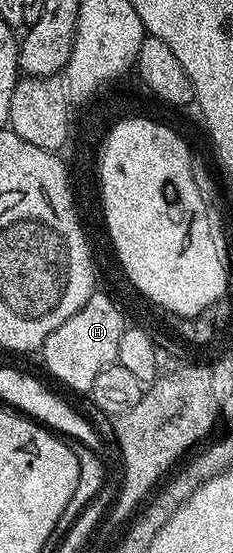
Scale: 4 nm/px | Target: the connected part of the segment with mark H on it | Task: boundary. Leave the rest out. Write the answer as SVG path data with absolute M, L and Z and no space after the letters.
M96 292L86 301L84 308L80 308L80 312L68 316L56 332L46 337L40 357L47 372L56 381L63 382L70 390L89 392L98 373L117 363L120 340L126 329L128 322L121 308L108 295Z

